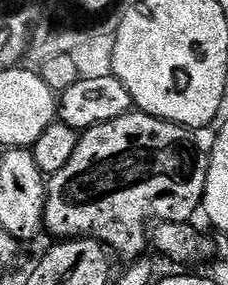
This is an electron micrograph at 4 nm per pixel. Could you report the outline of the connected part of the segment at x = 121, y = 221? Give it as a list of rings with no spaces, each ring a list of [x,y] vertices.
[[[130,111],[119,119],[111,119],[102,125],[96,125],[90,129],[84,130],[78,139],[78,146],[75,147],[75,153],[71,157],[67,167],[63,171],[52,174],[48,178],[47,184],[47,203],[45,204],[45,229],[54,233],[57,239],[80,239],[83,237],[92,237],[95,241],[100,241],[106,250],[118,253],[121,257],[137,257],[144,251],[145,245],[150,244],[151,237],[147,230],[154,223],[159,221],[188,221],[194,220],[193,216],[199,213],[205,200],[205,184],[207,183],[207,171],[209,170],[209,158],[199,146],[193,142],[194,134],[186,129],[184,125],[176,125],[170,121],[164,121],[158,117],[152,117],[149,113],[140,111]]]

